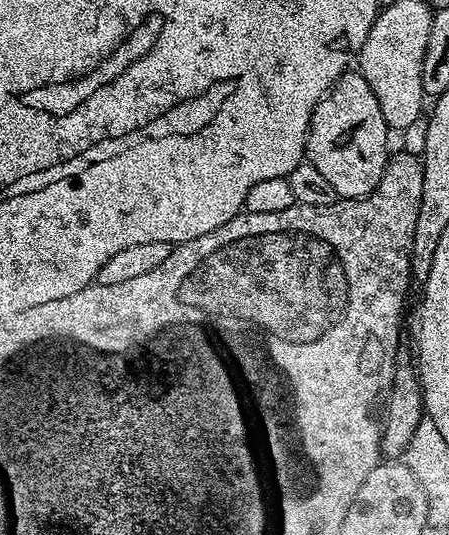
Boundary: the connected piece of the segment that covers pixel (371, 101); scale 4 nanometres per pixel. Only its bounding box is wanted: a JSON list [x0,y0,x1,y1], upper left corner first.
[305,71,389,198]

